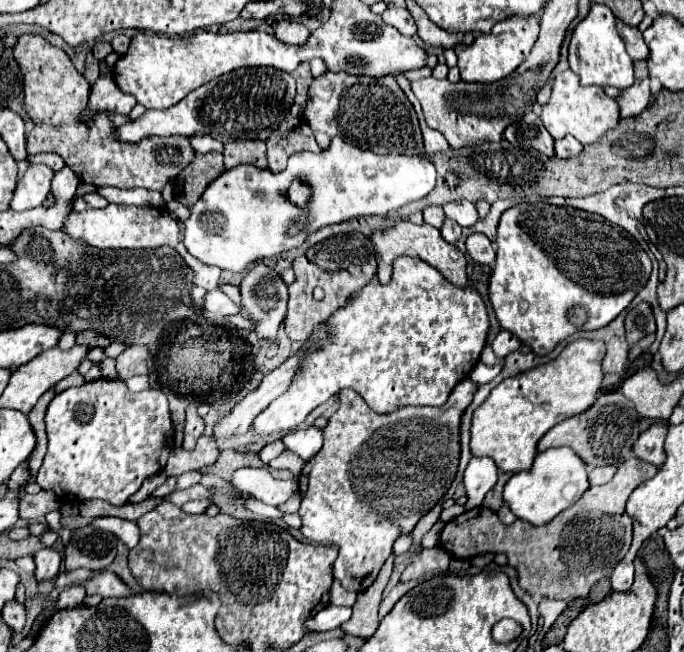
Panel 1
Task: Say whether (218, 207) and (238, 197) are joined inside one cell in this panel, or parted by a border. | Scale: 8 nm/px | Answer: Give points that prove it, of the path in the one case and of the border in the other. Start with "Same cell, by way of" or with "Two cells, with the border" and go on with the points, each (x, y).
Same cell, by way of (229, 206)

